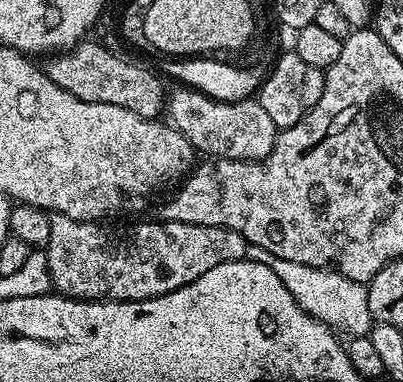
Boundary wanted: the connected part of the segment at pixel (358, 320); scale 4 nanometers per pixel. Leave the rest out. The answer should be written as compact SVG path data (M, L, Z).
M248 248L246 260L263 263L285 283L289 295L297 299L297 303L319 321L324 321L332 328L347 333L348 338L365 337L371 332L373 324L369 311L369 295L367 286L362 281L345 279L345 275L333 272L331 269L305 267L305 263L292 263L290 259L277 259L277 255L269 255L264 249Z

